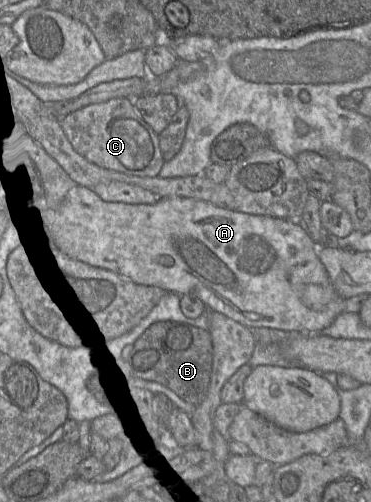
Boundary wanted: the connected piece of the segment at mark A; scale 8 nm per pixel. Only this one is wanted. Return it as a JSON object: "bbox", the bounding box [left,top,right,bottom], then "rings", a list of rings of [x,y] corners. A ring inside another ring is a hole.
{"bbox":[49,185,344,333],"rings":[[[76,185],[73,187],[62,206],[49,218],[49,228],[62,247],[77,259],[92,266],[103,268],[118,276],[141,285],[156,286],[178,295],[194,294],[206,305],[208,310],[224,314],[248,328],[271,328],[286,332],[319,333],[330,326],[338,315],[344,312],[344,301],[335,290],[328,273],[318,257],[318,246],[297,220],[288,220],[265,215],[254,215],[229,210],[211,202],[187,198],[161,198],[155,204],[127,204],[107,202],[93,190]],[[56,229],[63,229],[63,236],[56,236]]]}

